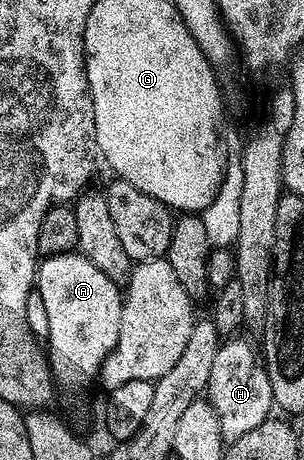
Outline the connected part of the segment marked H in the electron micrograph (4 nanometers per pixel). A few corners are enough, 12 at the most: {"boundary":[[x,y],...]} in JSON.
{"boundary":[[223,340],[205,388],[223,442],[273,412],[259,350]]}

